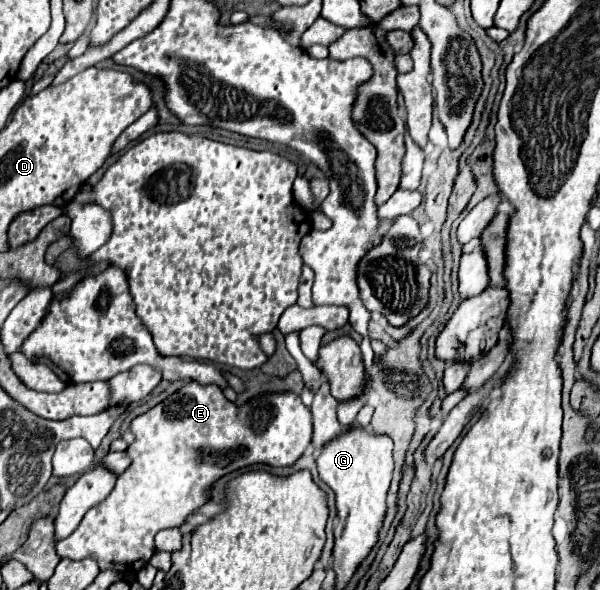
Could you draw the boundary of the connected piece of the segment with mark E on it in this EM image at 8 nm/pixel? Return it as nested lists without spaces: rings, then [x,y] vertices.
[[[196,380],[186,382],[178,392],[168,396],[164,402],[156,404],[148,412],[136,416],[130,422],[134,442],[126,448],[130,456],[130,466],[118,476],[110,496],[98,506],[90,508],[88,516],[80,526],[64,540],[56,544],[56,554],[60,558],[84,560],[94,558],[100,570],[118,570],[124,564],[148,564],[154,554],[154,534],[162,528],[180,526],[188,514],[198,510],[206,502],[208,486],[238,468],[250,464],[268,464],[268,466],[290,466],[294,464],[308,444],[312,442],[312,416],[310,408],[302,404],[300,396],[292,390],[270,392],[264,396],[252,398],[246,404],[234,404],[224,398],[222,390],[216,384],[196,384]]]

